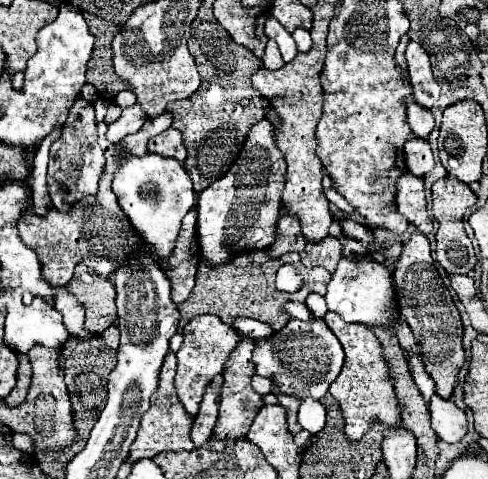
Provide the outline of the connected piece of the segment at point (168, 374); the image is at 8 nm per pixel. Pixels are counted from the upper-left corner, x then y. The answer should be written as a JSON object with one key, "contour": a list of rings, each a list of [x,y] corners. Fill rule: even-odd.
{"contour":[[[168,351],[164,365],[162,365],[162,371],[160,371],[158,391],[154,393],[154,397],[150,401],[150,409],[140,419],[138,437],[130,449],[132,461],[144,459],[144,457],[154,457],[154,455],[164,453],[164,451],[180,451],[180,449],[190,451],[190,449],[194,449],[194,443],[190,441],[190,427],[192,427],[194,417],[190,417],[190,413],[178,401],[176,387],[174,387],[174,373],[176,373],[176,353]]]}

